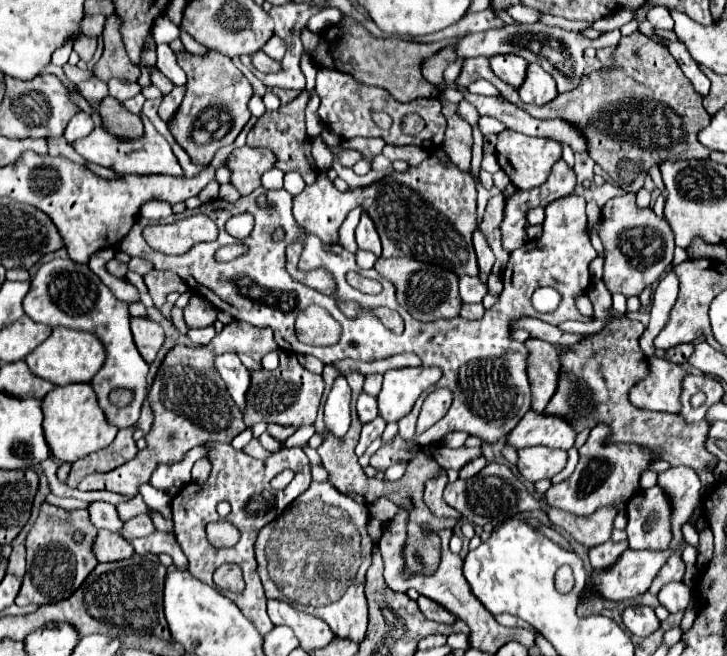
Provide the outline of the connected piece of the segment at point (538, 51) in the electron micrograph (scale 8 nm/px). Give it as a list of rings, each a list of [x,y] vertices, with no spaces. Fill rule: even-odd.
[[[533,23],[533,25],[507,25],[497,31],[465,35],[453,45],[453,49],[457,51],[457,57],[463,57],[463,59],[465,57],[479,57],[479,55],[493,57],[499,53],[519,55],[531,63],[541,65],[545,71],[549,71],[557,81],[557,89],[561,93],[565,93],[565,91],[571,91],[579,85],[579,79],[585,69],[583,51],[591,45],[593,45],[591,39],[581,37],[575,31],[563,31],[559,27],[547,27],[541,23]]]

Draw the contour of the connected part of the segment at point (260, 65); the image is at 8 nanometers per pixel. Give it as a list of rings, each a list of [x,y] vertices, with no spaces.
[[[257,51],[251,55],[251,61],[253,61],[253,67],[263,71],[263,73],[273,73],[273,71],[279,71],[279,61],[267,57],[263,51]]]

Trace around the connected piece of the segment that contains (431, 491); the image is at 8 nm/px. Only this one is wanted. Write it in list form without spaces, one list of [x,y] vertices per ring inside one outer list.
[[[441,469],[441,475],[437,475],[437,479],[429,479],[429,483],[425,483],[425,491],[423,491],[423,501],[429,507],[429,511],[435,517],[453,517],[453,519],[461,519],[461,513],[455,511],[453,507],[449,507],[443,501],[443,489],[447,485],[447,475],[445,469]]]

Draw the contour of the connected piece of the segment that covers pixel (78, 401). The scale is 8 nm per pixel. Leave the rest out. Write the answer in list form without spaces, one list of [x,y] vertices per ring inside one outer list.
[[[73,383],[65,387],[55,387],[49,395],[43,397],[43,431],[51,455],[59,461],[75,463],[81,457],[87,457],[93,451],[105,449],[117,435],[117,429],[105,421],[103,411],[97,405],[95,391],[89,383]]]

